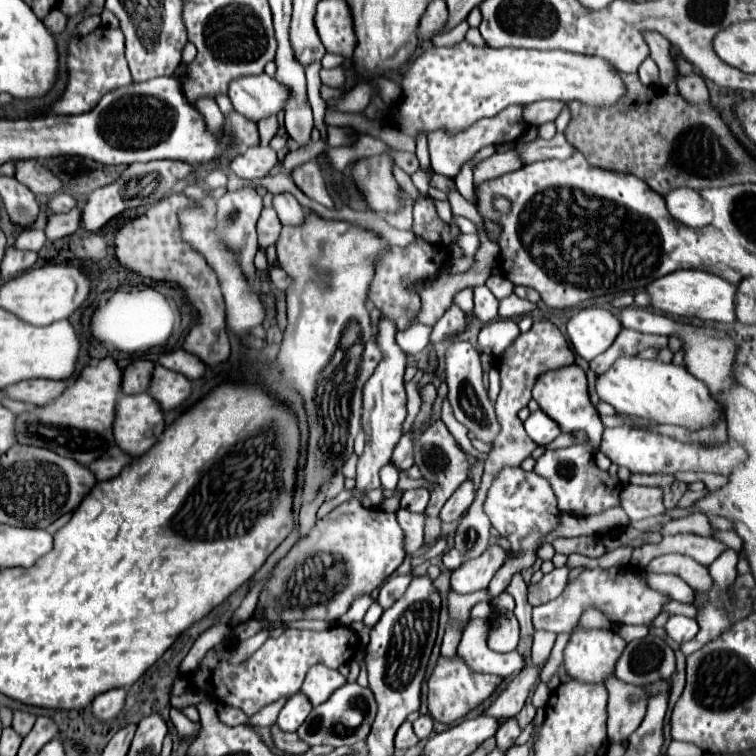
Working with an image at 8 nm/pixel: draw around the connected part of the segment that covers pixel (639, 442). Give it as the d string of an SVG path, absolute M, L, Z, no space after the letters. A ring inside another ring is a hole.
M616 427L616 429L604 429L600 451L616 465L628 467L632 473L674 473L674 471L708 471L708 473L720 473L730 475L734 465L742 463L746 459L746 451L742 445L728 439L728 443L708 449L700 445L684 445L672 437L664 437L658 433L642 431L642 429L630 429L630 427Z

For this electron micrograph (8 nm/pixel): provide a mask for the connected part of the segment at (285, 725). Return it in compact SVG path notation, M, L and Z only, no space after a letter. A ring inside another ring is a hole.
M298 691L292 697L288 697L276 723L280 725L282 731L296 731L304 723L304 719L308 717L310 711L312 711L312 703L306 701L306 695L302 695Z

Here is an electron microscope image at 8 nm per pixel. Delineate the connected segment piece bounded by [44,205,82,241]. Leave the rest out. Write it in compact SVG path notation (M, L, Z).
M80 205L74 207L74 211L66 211L66 213L54 213L50 215L48 219L48 225L46 225L46 237L50 241L54 239L62 239L66 235L72 235L78 227L80 227L80 217L82 217L82 209Z

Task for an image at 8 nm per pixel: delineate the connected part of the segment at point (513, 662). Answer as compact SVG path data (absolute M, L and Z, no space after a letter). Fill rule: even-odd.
M488 619L486 621L470 621L464 629L462 641L458 645L458 655L478 673L494 673L508 677L512 673L520 672L526 665L524 655L518 651L510 653L496 653L486 645L488 633Z

